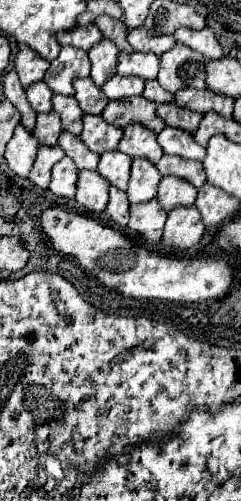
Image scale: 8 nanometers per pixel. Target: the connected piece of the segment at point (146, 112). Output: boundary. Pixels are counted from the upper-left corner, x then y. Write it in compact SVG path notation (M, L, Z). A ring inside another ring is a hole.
M144 96L108 102L102 116L106 122L120 126L120 128L124 128L132 122L142 122L146 128L150 128L154 132L160 132L164 128L162 118L156 116L156 104L146 100Z

